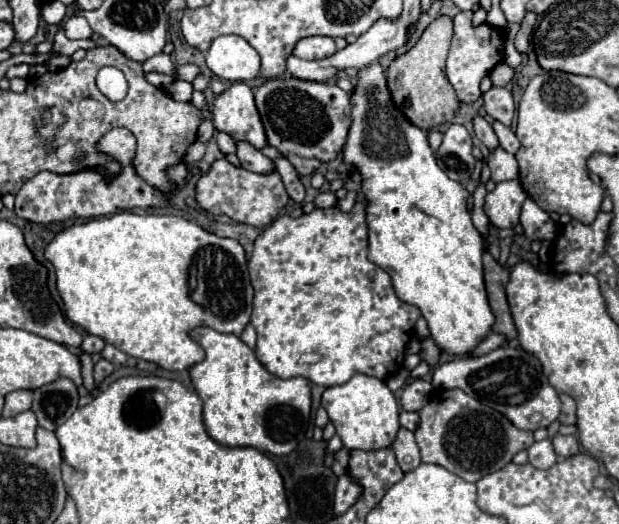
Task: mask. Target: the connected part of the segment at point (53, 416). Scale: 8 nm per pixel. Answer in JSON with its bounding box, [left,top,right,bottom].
[33,378,77,430]

